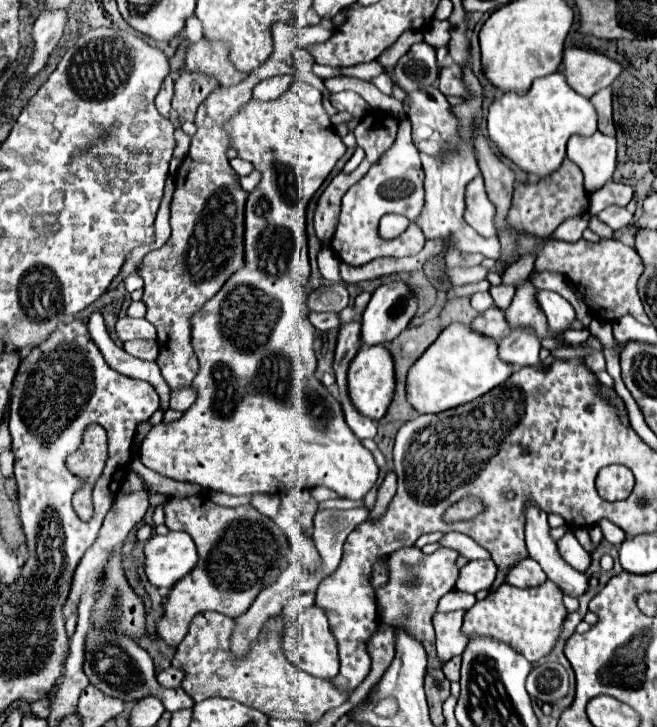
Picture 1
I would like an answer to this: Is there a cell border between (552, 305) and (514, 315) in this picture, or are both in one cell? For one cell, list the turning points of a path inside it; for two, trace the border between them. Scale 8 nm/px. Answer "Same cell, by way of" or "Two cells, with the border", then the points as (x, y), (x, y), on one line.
Two cells, with the border (538, 290), (537, 300), (539, 301), (539, 304), (541, 305), (544, 315), (547, 319), (549, 336)

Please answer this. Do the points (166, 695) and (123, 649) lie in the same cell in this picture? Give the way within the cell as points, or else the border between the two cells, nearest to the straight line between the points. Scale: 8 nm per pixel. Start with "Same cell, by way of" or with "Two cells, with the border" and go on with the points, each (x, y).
Same cell, by way of (142, 689)

